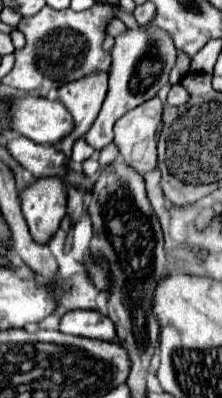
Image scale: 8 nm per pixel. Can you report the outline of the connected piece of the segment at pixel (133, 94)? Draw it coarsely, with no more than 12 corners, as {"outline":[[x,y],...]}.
{"outline":[[162,28],[114,38],[110,88],[84,140],[100,152],[128,110],[168,82],[178,50]]}

